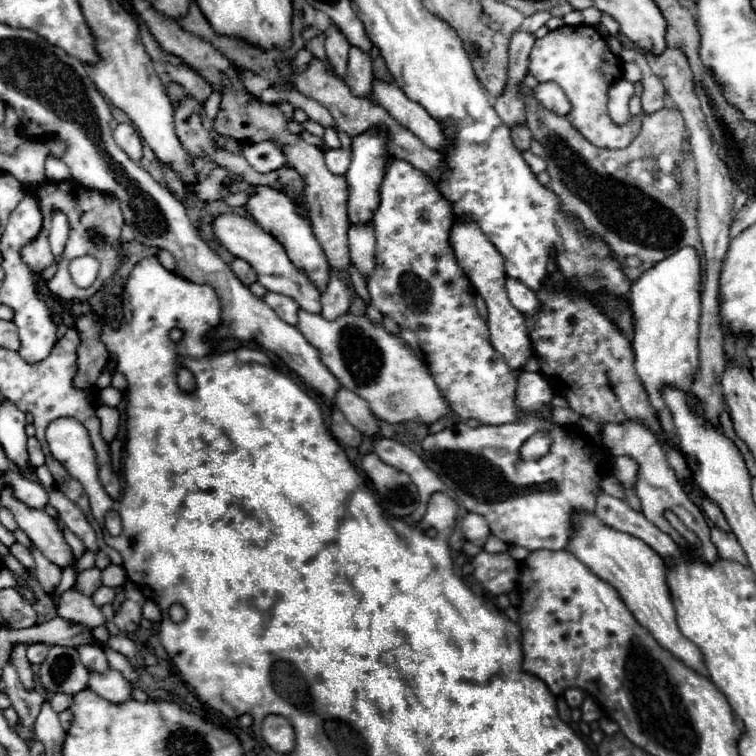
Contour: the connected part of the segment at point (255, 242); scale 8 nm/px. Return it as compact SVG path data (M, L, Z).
M219 214L213 220L213 232L215 232L217 240L223 244L225 250L229 250L237 258L245 258L245 262L249 262L249 266L253 266L253 270L257 272L259 284L263 284L267 290L293 298L303 310L309 310L311 314L321 312L321 302L319 302L321 294L319 294L319 290L309 282L309 278L305 274L301 274L289 262L285 248L271 234L261 230L253 220L237 216L237 214Z

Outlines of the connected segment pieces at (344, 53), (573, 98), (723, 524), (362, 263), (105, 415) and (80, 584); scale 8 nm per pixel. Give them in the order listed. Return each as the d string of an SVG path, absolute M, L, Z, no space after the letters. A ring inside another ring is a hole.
M337 28L329 30L327 40L325 40L325 50L327 50L331 70L339 78L345 78L345 66L347 66L347 58L349 58L349 42Z
M579 24L579 26L561 26L551 30L547 36L535 40L535 46L529 54L529 72L537 78L537 82L555 82L567 94L573 110L565 116L573 124L573 128L587 138L591 144L599 148L625 148L633 142L633 138L641 130L641 120L631 118L625 126L617 126L609 118L607 110L607 94L609 88L621 80L623 62L609 50L605 38L597 28Z
M703 498L703 512L705 512L705 516L707 516L719 530L723 530L723 532L731 532L729 524L727 524L727 520L725 520L725 516L723 516L723 512L721 512L721 508L719 508L717 504L713 504L711 500Z
M355 226L349 228L349 248L351 248L351 264L365 278L365 274L373 274L373 258L375 258L375 232L373 226Z
M99 406L97 408L97 416L101 420L101 434L107 442L111 442L117 432L119 432L119 422L121 422L121 414L117 408L111 406Z
M91 568L91 570L83 570L75 576L75 590L79 590L85 596L93 596L95 590L101 586L101 570L99 568Z

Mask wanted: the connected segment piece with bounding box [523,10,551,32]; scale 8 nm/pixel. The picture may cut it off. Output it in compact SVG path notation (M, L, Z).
M541 10L541 12L529 16L529 18L523 22L523 30L527 30L527 32L535 32L535 30L541 28L545 22L549 22L549 18L551 18L551 14L545 12L545 10Z

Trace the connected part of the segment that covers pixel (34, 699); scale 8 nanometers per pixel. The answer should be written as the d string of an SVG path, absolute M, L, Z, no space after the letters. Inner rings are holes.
M7 664L3 668L3 684L5 684L5 692L11 700L11 708L19 716L15 730L31 746L35 740L33 724L35 724L35 718L39 716L39 710L41 710L41 704L45 702L45 696L39 694L37 690L25 690L25 686L21 686L21 680L19 680L13 664Z

